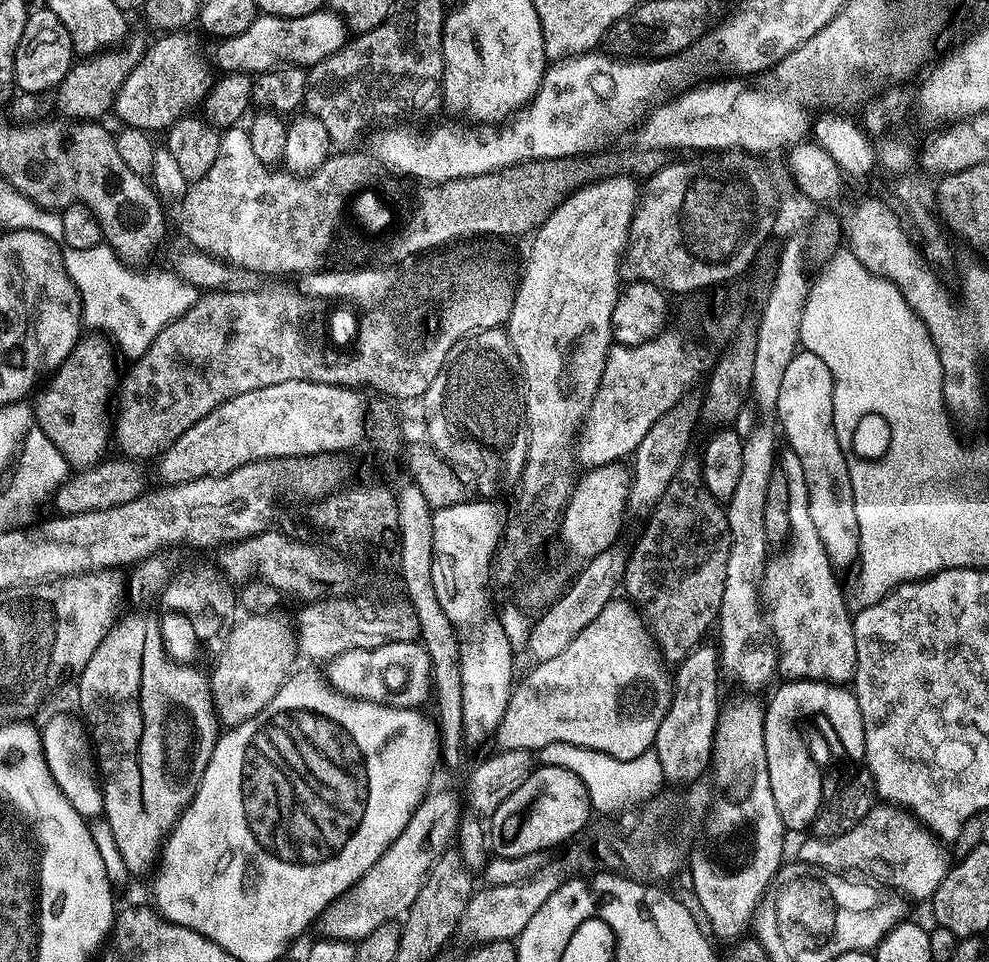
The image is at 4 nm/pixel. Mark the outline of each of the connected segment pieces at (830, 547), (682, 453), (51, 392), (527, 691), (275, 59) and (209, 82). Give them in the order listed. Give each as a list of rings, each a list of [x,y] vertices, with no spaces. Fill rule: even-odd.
[[[801,349],[786,366],[782,377],[781,393],[778,394],[776,418],[779,431],[788,439],[792,447],[795,463],[802,466],[802,474],[806,474],[806,490],[810,502],[810,522],[814,522],[814,530],[818,530],[818,538],[826,550],[828,560],[833,569],[848,568],[860,559],[860,535],[858,534],[858,514],[854,514],[854,490],[850,486],[849,457],[838,442],[838,434],[834,434],[834,398],[828,384],[832,380],[830,368],[816,354]]]
[[[685,394],[681,399],[673,403],[673,406],[664,415],[654,422],[650,430],[642,438],[639,446],[632,456],[633,484],[631,494],[628,497],[627,515],[632,518],[647,517],[652,514],[665,493],[666,486],[676,476],[681,462],[688,454],[689,444],[692,440],[696,424],[698,425],[698,412],[701,397]]]
[[[104,334],[90,335],[94,336],[81,335],[71,354],[51,373],[47,381],[49,384],[45,383],[35,393],[36,420],[42,426],[46,438],[50,438],[54,446],[58,446],[62,458],[76,470],[101,463],[105,455],[103,452],[108,448],[108,440],[110,444],[108,403],[111,400],[113,403],[114,393],[118,388],[117,353],[114,351],[113,341]]]
[[[613,598],[602,609],[601,613],[575,638],[560,654],[550,658],[549,660],[541,660],[535,665],[537,668],[525,678],[524,681],[517,683],[513,687],[508,705],[506,706],[506,714],[502,714],[502,722],[496,728],[494,737],[495,743],[500,743],[499,747],[505,752],[510,750],[539,750],[547,744],[558,742],[566,742],[574,746],[582,746],[583,748],[593,748],[602,754],[610,754],[619,760],[629,760],[630,758],[638,758],[638,754],[649,751],[655,745],[656,735],[658,734],[658,726],[662,726],[662,718],[666,718],[666,710],[672,701],[672,690],[674,687],[673,677],[670,675],[669,665],[666,663],[663,652],[660,651],[659,645],[656,644],[655,637],[652,636],[650,628],[646,623],[644,616],[636,604],[629,602],[624,598]]]
[[[331,10],[301,16],[257,15],[256,21],[242,34],[219,41],[220,68],[224,74],[242,72],[259,74],[281,66],[311,66],[344,47],[350,32],[345,21]]]
[[[177,30],[161,35],[160,41],[156,44],[156,52],[148,52],[136,65],[131,65],[128,77],[124,80],[128,83],[128,88],[120,87],[124,96],[117,93],[114,101],[114,112],[118,115],[124,112],[122,116],[128,116],[128,125],[130,128],[140,128],[143,132],[156,134],[156,131],[167,130],[178,120],[183,120],[185,116],[193,111],[192,108],[201,103],[205,94],[214,83],[212,68],[208,65],[208,60],[204,57],[204,48],[200,45],[200,40],[196,36],[191,36],[191,31]]]

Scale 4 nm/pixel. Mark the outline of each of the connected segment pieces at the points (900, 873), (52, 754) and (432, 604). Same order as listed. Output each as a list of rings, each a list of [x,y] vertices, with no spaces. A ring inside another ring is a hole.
[[[890,802],[873,805],[866,816],[846,832],[826,839],[813,837],[803,844],[802,852],[806,855],[803,857],[816,854],[815,859],[825,867],[833,867],[834,862],[838,862],[837,867],[842,870],[848,864],[860,864],[863,860],[884,862],[898,870],[894,874],[899,884],[897,887],[909,897],[912,895],[929,899],[952,865],[952,856],[946,850],[947,845],[911,811],[900,809]]]
[[[65,714],[50,718],[42,726],[40,741],[44,743],[44,757],[52,777],[66,794],[66,802],[78,810],[85,818],[96,818],[104,810],[104,790],[98,779],[98,765],[94,759],[94,749],[90,733],[81,717],[76,714]]]
[[[415,486],[399,489],[396,497],[398,506],[398,522],[400,523],[400,566],[399,575],[404,575],[404,588],[406,597],[411,602],[414,610],[420,616],[419,639],[424,647],[446,646],[452,642],[452,629],[450,618],[442,614],[442,606],[438,606],[438,594],[434,594],[432,581],[432,513],[428,499],[420,493]]]

